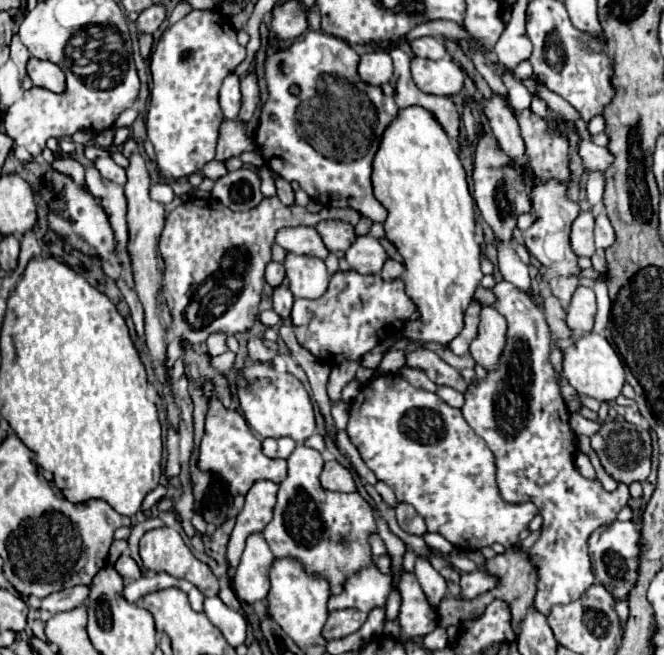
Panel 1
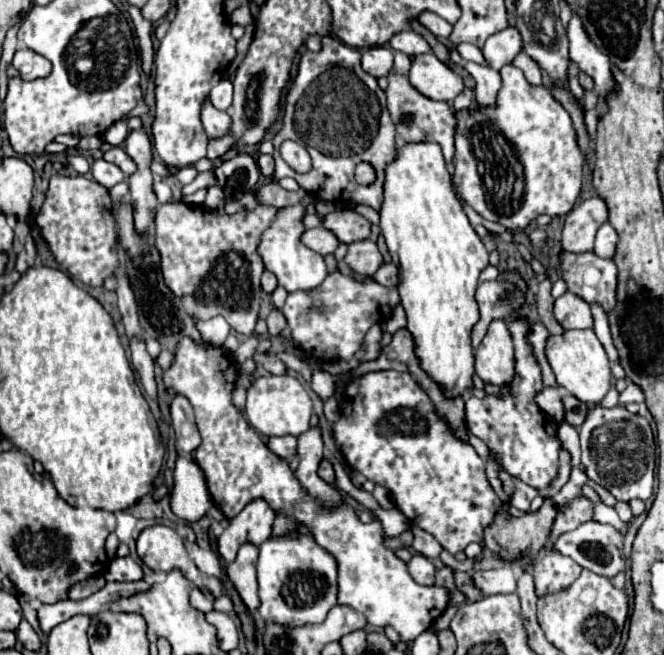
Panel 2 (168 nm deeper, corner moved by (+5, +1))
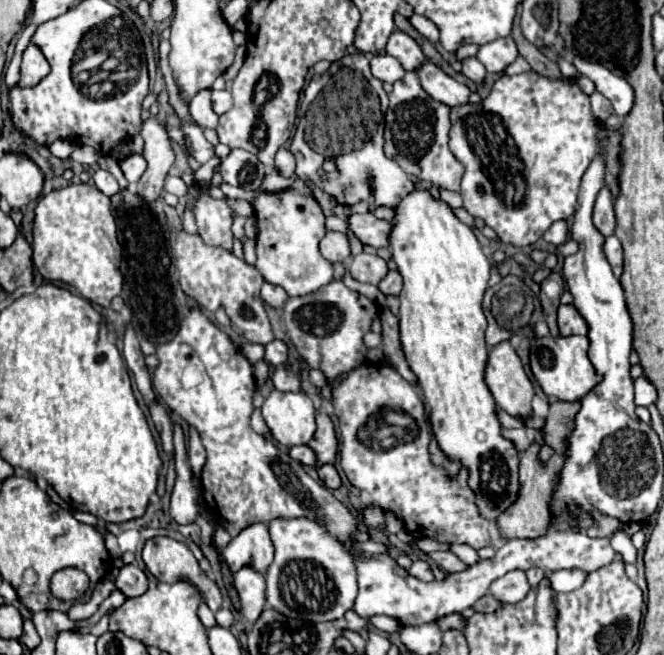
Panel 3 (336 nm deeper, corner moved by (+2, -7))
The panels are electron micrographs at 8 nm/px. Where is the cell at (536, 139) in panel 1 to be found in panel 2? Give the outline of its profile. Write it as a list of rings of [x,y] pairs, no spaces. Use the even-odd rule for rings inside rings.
[[[505,65],[501,69],[501,89],[491,107],[457,111],[455,127],[455,175],[459,195],[485,219],[497,221],[507,230],[526,228],[539,215],[565,215],[573,209],[583,177],[583,155],[577,145],[577,133],[567,109],[543,85],[531,85],[523,71]]]

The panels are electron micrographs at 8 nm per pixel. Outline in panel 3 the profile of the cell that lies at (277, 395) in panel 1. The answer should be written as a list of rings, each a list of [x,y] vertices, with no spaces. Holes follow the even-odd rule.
[[[274,389],[262,405],[262,417],[272,437],[286,447],[308,443],[316,431],[316,409],[302,391],[282,393]]]

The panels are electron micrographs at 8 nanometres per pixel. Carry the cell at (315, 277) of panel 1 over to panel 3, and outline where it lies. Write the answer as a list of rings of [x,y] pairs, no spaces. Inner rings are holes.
[[[222,185],[222,189],[226,195],[246,199],[254,207],[254,215],[258,221],[256,269],[268,283],[280,285],[290,297],[300,297],[306,293],[314,293],[322,285],[332,281],[334,275],[332,263],[326,261],[318,251],[318,243],[326,235],[324,215],[312,195],[302,197],[296,195],[292,189],[282,193],[264,193],[264,191],[250,193],[230,185]]]

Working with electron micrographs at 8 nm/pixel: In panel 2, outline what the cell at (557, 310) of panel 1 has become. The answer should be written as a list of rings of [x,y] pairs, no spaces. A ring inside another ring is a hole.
[[[543,279],[539,283],[539,293],[537,293],[537,309],[539,309],[539,317],[543,321],[543,325],[549,329],[551,335],[559,335],[563,333],[563,327],[555,321],[553,317],[553,303],[555,299],[551,297],[551,279]]]

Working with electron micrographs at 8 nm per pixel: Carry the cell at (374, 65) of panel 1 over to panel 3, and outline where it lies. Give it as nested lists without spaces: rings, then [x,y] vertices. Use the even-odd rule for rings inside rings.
[[[376,53],[372,59],[370,59],[370,69],[372,69],[372,75],[380,81],[388,81],[388,83],[396,83],[398,79],[404,77],[404,69],[402,65],[390,57],[388,53]]]

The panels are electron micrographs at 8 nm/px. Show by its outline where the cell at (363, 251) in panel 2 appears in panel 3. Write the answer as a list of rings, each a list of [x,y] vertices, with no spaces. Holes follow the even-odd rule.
[[[360,253],[352,259],[350,265],[350,273],[356,281],[360,283],[372,283],[378,285],[378,281],[388,273],[386,261],[380,259],[378,255],[370,255],[370,253]]]

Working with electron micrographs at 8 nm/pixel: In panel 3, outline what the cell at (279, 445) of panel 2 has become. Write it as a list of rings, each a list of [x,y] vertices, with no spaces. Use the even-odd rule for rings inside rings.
[[[308,445],[290,447],[290,457],[296,459],[298,463],[302,463],[302,465],[314,465],[316,463],[316,455],[314,455],[314,451]]]

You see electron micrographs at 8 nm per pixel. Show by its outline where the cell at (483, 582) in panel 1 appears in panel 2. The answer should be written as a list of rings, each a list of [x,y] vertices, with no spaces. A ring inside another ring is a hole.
[[[505,565],[503,569],[473,573],[473,581],[481,589],[483,595],[513,593],[517,589],[517,575],[515,575],[515,569],[511,565]]]

